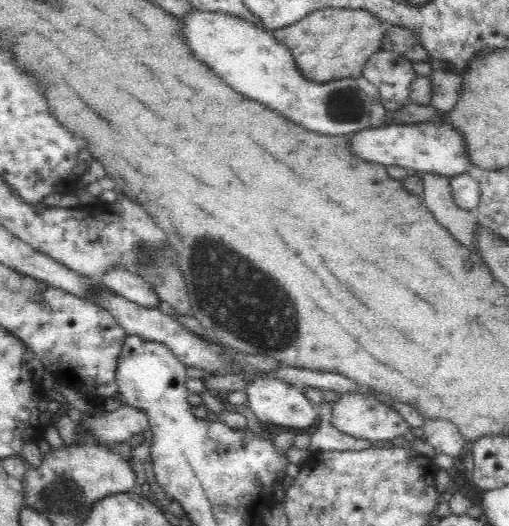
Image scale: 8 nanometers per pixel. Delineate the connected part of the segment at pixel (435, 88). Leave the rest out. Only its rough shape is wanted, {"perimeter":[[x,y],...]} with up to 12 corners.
{"perimeter":[[437,69],[428,78],[432,107],[449,113],[462,94],[459,72]]}

